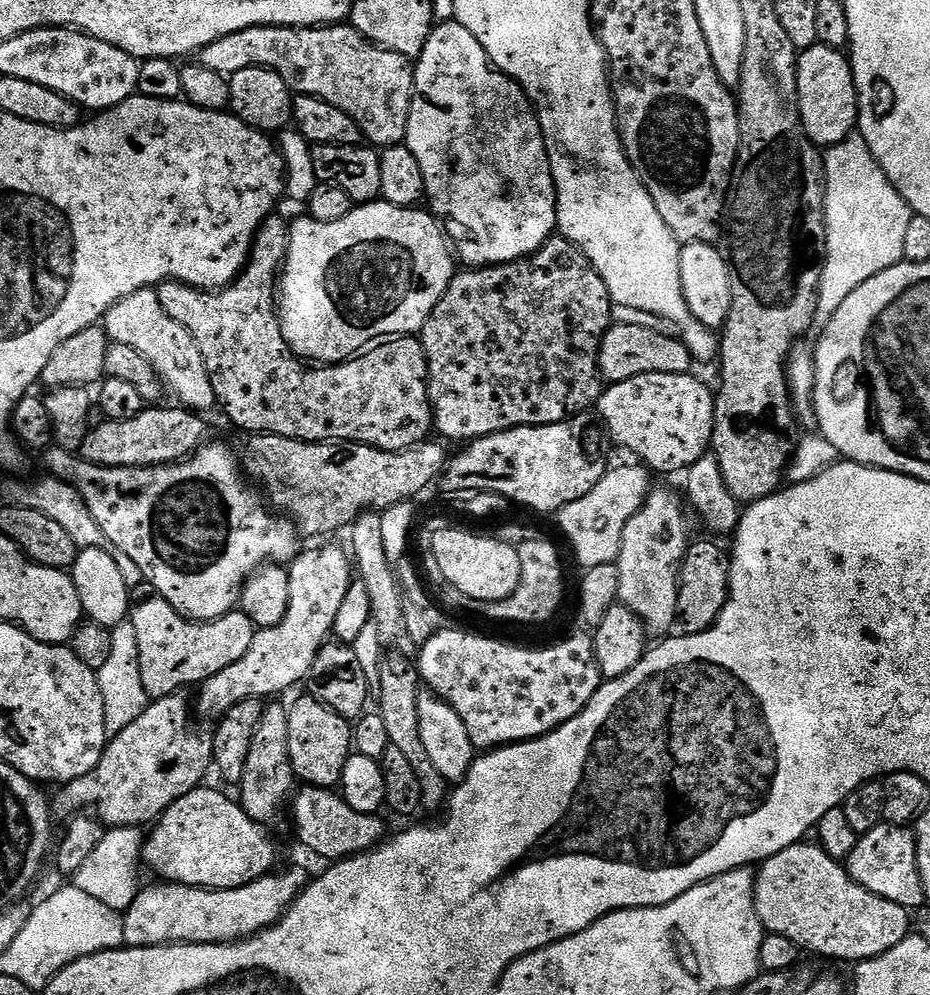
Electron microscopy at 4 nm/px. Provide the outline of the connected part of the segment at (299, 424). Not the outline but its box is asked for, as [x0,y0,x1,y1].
[156,214,433,452]

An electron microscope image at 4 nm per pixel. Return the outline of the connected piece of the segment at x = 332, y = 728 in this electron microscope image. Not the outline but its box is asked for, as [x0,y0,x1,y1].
[287,694,353,789]

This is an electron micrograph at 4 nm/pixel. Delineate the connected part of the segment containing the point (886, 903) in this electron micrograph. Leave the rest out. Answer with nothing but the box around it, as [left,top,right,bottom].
[754,843,914,962]

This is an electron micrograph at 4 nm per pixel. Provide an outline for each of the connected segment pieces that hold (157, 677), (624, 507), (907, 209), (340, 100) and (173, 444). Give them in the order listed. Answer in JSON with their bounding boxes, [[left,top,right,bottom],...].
[[130,583,258,700],[558,463,653,569],[816,134,914,326],[198,23,413,149],[79,406,208,468]]

